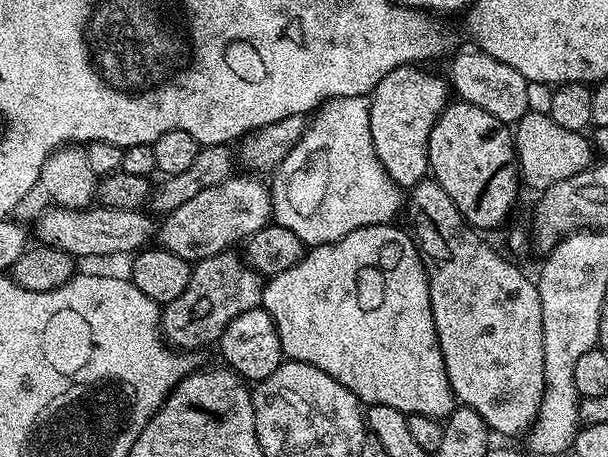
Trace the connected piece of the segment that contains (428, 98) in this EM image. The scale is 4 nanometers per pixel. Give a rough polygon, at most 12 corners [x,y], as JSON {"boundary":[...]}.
{"boundary":[[403,65],[372,90],[374,151],[390,179],[419,185],[449,82]]}

